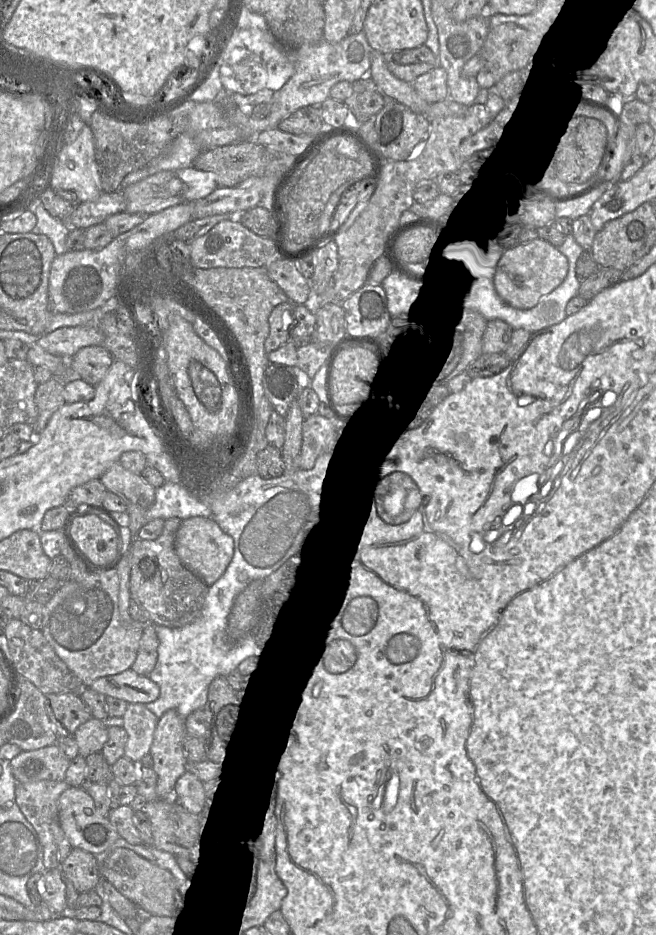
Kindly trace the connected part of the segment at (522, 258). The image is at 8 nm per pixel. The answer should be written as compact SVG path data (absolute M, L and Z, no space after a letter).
M537 238L524 246L504 251L495 276L495 290L502 303L515 309L531 309L543 296L556 289L567 273L568 260L559 248Z

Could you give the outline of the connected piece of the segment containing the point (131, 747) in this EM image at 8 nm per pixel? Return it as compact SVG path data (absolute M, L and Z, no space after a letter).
M145 704L128 705L123 716L123 727L128 735L124 757L139 762L143 756L150 753L158 720Z

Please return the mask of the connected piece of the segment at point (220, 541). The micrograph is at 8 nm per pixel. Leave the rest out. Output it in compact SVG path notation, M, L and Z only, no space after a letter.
M193 516L182 521L176 532L174 548L182 564L208 586L225 572L234 554L234 540L212 517Z

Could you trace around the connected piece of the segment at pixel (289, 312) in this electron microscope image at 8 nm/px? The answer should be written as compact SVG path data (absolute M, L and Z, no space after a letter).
M288 301L275 306L271 311L268 318L269 333L264 342L266 354L291 340L291 331L295 326L294 306Z

